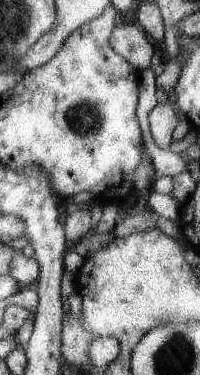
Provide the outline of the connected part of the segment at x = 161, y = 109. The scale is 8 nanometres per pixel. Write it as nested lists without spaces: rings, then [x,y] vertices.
[[[171,92],[167,93],[168,99],[164,103],[157,103],[148,115],[152,139],[162,149],[168,149],[173,141],[172,131],[178,125],[178,111],[169,100]]]

